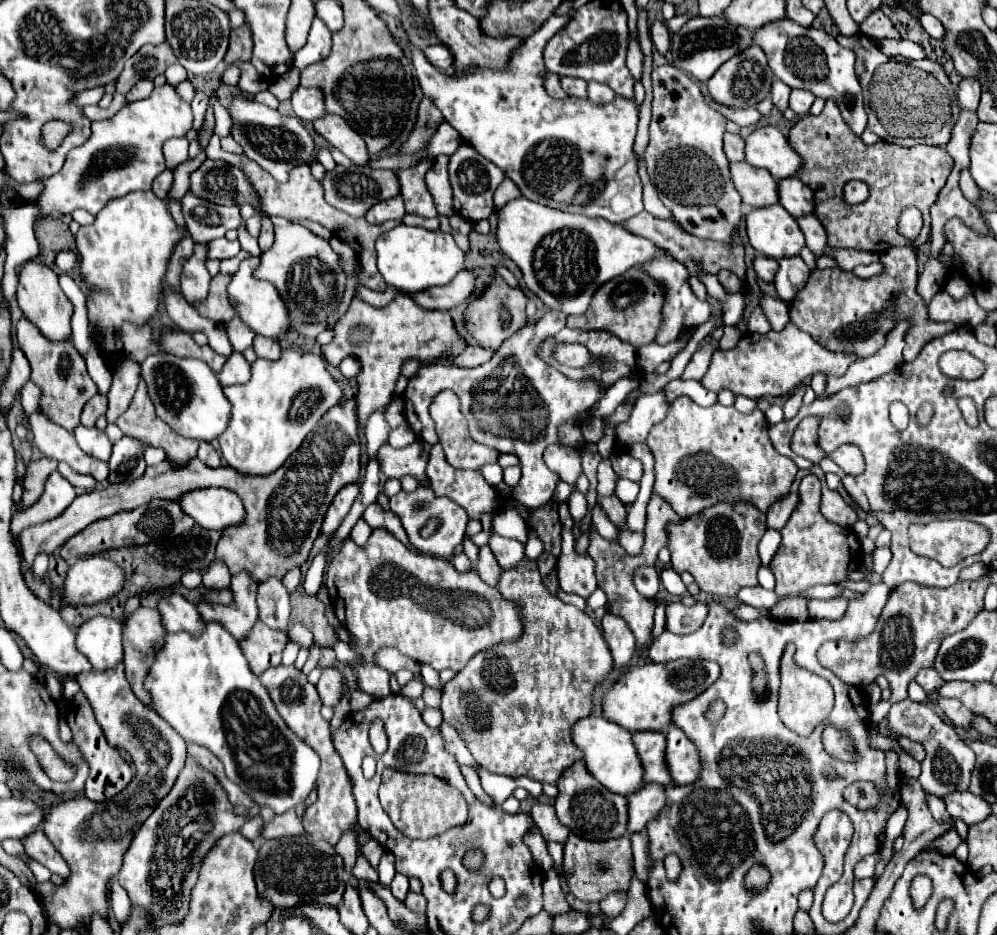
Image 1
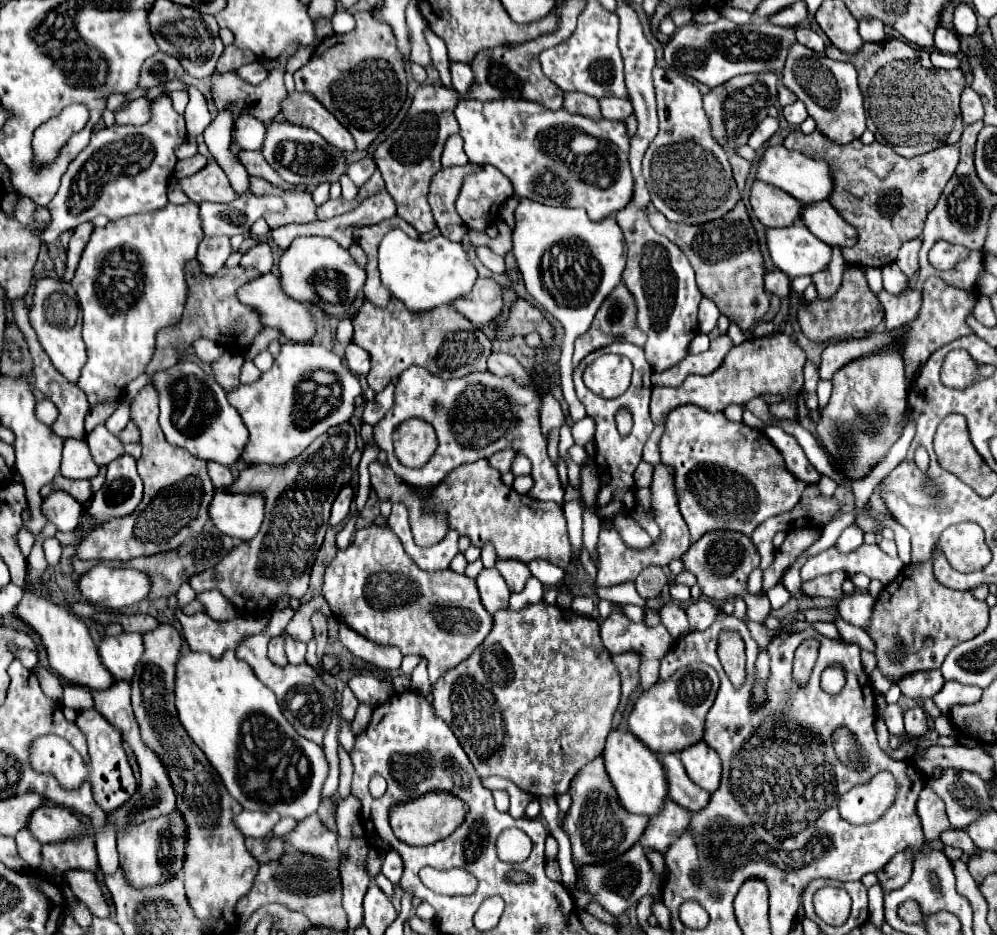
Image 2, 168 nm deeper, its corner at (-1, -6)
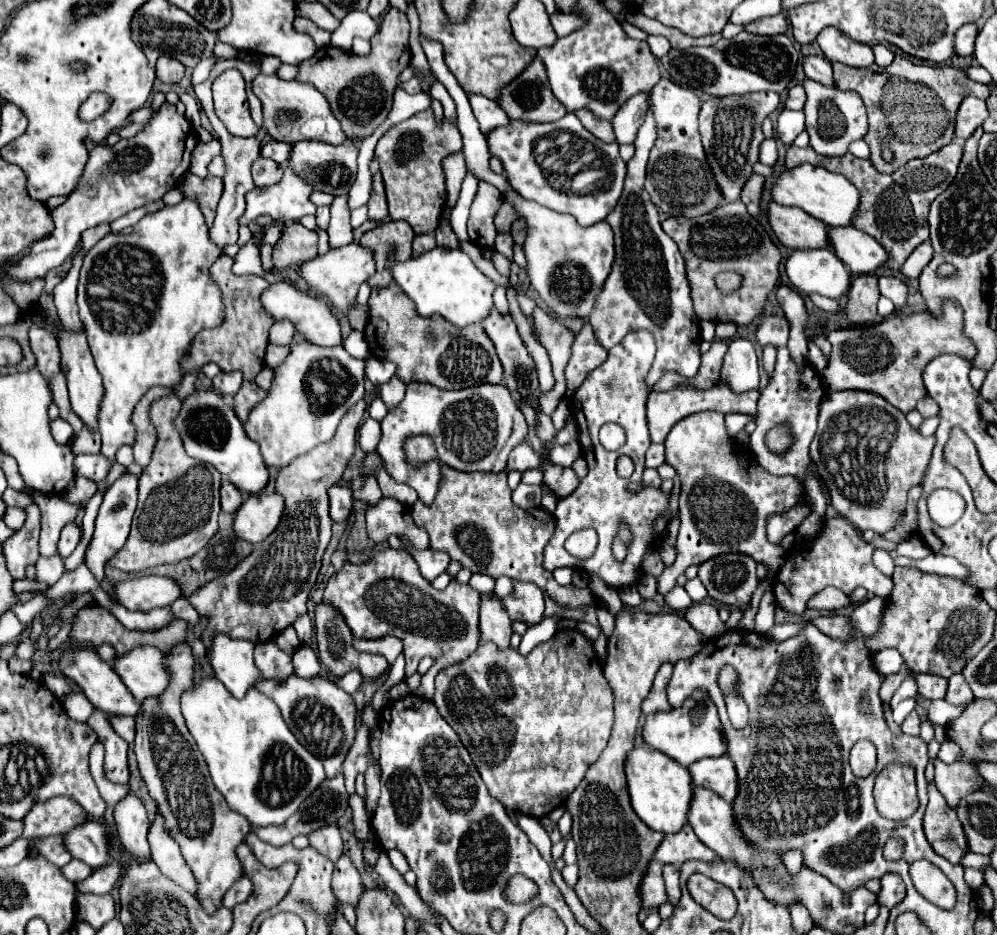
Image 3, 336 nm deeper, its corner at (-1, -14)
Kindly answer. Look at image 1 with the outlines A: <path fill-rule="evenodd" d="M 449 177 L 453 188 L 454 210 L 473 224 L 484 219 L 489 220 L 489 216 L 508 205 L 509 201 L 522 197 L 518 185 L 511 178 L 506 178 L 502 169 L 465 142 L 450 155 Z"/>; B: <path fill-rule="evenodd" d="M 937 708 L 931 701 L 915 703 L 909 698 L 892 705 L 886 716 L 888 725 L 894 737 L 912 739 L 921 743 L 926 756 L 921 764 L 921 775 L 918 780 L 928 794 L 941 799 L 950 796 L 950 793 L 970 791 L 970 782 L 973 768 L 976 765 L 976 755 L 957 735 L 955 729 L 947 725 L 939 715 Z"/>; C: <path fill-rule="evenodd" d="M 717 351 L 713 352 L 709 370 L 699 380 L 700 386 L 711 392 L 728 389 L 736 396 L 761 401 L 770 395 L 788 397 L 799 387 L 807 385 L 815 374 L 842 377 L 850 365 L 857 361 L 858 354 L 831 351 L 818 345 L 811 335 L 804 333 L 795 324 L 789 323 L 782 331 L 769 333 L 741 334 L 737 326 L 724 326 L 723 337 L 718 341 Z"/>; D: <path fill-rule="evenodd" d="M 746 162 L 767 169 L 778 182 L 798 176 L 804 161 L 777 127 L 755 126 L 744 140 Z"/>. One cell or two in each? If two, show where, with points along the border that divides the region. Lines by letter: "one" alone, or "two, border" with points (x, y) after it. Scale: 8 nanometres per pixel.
A: two, border (505, 177), (493, 194), (493, 204), (497, 210)
B: one
C: two, border (742, 334), (740, 339), (730, 348), (719, 349)
D: one

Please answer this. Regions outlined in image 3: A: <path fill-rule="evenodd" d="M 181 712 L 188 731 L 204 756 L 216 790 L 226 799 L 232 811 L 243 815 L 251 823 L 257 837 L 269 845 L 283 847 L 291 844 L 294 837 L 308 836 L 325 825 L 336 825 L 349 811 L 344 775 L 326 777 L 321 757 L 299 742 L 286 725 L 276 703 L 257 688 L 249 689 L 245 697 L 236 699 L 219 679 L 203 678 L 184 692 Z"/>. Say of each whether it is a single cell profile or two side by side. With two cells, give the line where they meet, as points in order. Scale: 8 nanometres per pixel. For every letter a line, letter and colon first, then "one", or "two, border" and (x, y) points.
A: two, border (325, 776), (295, 812), (283, 823), (252, 828)

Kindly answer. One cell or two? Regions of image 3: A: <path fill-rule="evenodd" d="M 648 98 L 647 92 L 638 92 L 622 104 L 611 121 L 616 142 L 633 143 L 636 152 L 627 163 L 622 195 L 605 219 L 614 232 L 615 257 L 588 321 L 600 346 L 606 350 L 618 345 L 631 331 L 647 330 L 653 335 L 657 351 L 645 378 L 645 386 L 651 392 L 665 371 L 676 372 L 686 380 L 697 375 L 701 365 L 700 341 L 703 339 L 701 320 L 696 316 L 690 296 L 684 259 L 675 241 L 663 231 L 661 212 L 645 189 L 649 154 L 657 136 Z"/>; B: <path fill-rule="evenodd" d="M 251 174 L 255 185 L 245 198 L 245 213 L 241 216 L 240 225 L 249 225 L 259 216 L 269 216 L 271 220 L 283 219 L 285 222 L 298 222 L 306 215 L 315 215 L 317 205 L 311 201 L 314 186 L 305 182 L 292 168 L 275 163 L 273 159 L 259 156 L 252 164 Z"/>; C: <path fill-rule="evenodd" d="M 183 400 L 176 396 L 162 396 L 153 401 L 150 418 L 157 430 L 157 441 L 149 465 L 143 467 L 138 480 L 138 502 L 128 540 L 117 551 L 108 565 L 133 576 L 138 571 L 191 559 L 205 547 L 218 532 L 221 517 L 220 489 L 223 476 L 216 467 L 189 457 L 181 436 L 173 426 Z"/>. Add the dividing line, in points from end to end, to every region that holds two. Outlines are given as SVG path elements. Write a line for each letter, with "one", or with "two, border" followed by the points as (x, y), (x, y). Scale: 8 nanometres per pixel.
A: two, border (650, 109), (644, 115), (643, 122), (637, 131), (633, 143)
B: two, border (284, 166), (282, 168), (282, 175), (275, 183), (255, 186)
C: one

